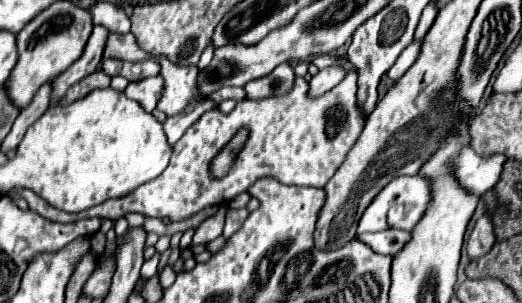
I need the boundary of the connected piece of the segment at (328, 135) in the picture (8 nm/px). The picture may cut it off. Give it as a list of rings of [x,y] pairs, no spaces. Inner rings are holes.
[[[352,69],[332,91],[324,93],[322,97],[310,99],[308,83],[304,81],[304,77],[296,77],[292,91],[280,99],[244,99],[236,103],[236,107],[228,115],[224,115],[220,109],[212,109],[204,113],[172,147],[172,163],[168,163],[160,177],[140,185],[124,197],[108,199],[102,205],[96,205],[82,213],[58,211],[28,189],[22,189],[18,195],[24,197],[28,201],[28,207],[38,215],[60,223],[72,223],[88,217],[104,217],[114,221],[118,217],[124,217],[126,213],[182,221],[206,207],[232,201],[236,195],[248,191],[254,181],[262,177],[274,177],[284,185],[324,187],[364,129],[364,119],[360,115],[360,109],[356,107],[356,79],[358,75]],[[244,127],[248,129],[248,141],[236,153],[230,171],[222,179],[214,179],[210,175],[210,162]]]

